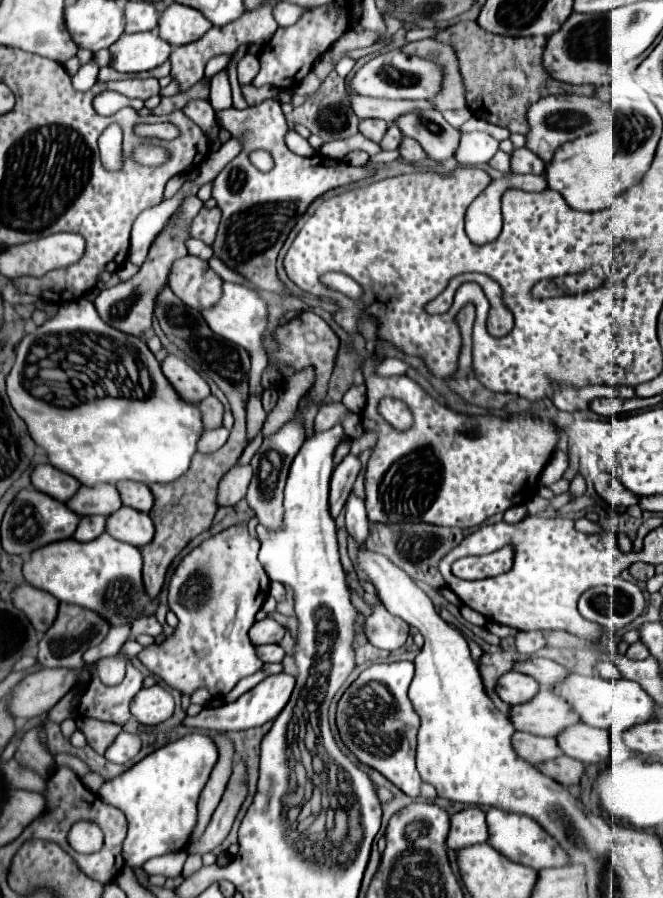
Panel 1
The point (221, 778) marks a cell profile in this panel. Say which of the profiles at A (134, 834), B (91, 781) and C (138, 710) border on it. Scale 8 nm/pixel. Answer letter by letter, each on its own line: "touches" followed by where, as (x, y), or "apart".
A: touches (205, 786)
B: apart
C: apart

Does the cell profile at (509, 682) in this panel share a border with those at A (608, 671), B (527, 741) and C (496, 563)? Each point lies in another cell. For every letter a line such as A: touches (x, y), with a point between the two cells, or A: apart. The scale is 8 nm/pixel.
A: apart
B: apart
C: apart

